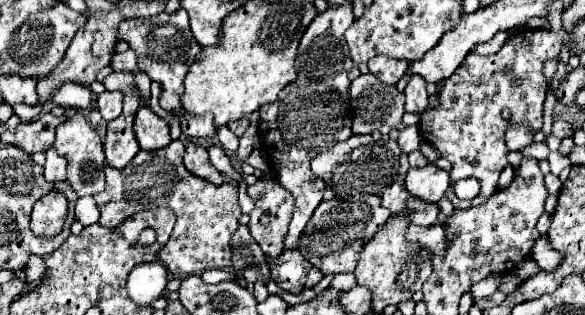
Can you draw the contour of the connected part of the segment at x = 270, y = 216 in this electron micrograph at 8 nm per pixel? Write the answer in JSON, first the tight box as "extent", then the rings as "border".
{"extent":[246,178,294,258],"border":[[[260,178],[256,184],[246,188],[248,196],[254,200],[254,210],[250,212],[250,224],[248,224],[250,234],[258,242],[262,252],[272,258],[276,258],[284,252],[284,236],[286,236],[286,228],[288,228],[288,222],[290,222],[290,216],[294,210],[294,196],[276,182],[278,180]]]}

